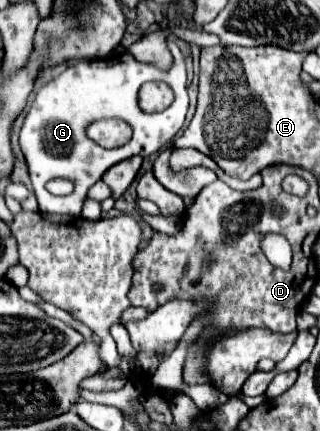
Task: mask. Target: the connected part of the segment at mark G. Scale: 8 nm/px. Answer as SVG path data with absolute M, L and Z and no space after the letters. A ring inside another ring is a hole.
M169 41L169 51L173 55L173 67L163 71L151 63L141 63L133 55L123 53L109 59L93 59L93 61L77 61L69 65L61 75L51 79L47 85L35 91L35 99L25 117L25 123L19 133L19 145L27 161L27 169L31 175L31 183L39 201L39 209L43 213L59 213L79 217L83 201L91 185L95 185L103 173L133 155L149 157L155 151L163 149L183 127L189 95L187 95L187 75L185 75L185 59L179 47ZM145 81L165 81L175 89L175 101L161 113L145 113L137 105L139 87ZM99 119L121 119L131 129L133 135L129 143L105 149L87 137L87 127ZM51 179L69 179L75 189L69 197L55 197L45 189L45 183Z

